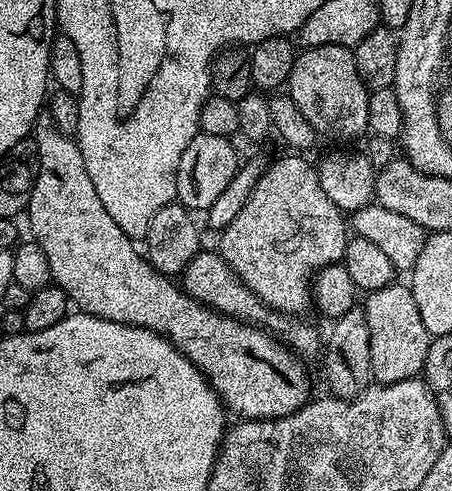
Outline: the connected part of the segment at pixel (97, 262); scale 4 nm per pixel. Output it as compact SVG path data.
M48 112L38 114L35 138L36 134L35 149L39 172L27 211L29 230L33 233L30 235L32 241L43 248L43 256L47 256L50 279L61 287L70 303L82 314L90 314L124 326L154 330L160 334L178 352L187 356L187 360L191 360L195 368L199 368L226 411L233 413L234 410L242 419L272 420L291 416L297 410L302 410L311 398L309 374L304 366L306 363L281 338L260 326L231 318L197 302L172 277L160 274L148 257L140 249L137 251L133 247L136 246L134 239L128 238L123 228L119 228L119 224L111 220L107 208L103 208L103 200L99 200L99 192L95 192L95 184L91 184L91 176L87 176L87 164L83 164L83 152L79 152L76 137L59 133Z

